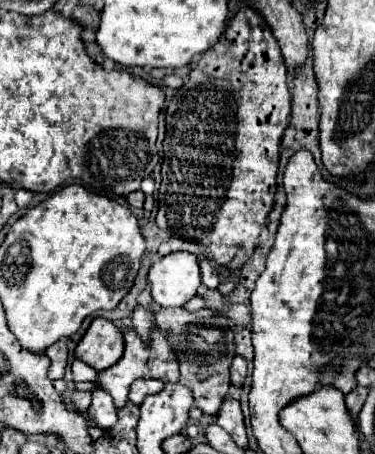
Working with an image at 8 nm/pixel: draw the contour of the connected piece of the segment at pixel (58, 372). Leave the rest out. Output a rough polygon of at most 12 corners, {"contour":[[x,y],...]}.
{"contour":[[57,341],[45,353],[51,359],[49,377],[63,379],[67,345]]}

